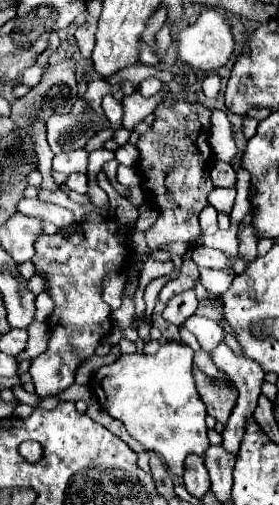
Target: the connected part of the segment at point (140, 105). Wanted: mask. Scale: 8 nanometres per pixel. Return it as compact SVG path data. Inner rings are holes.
M163 89L151 97L143 97L139 91L125 97L123 99L123 127L131 129L131 127L135 127L135 123L141 123L149 113L153 113L157 103L163 103L163 99L169 95L171 95L171 91Z

